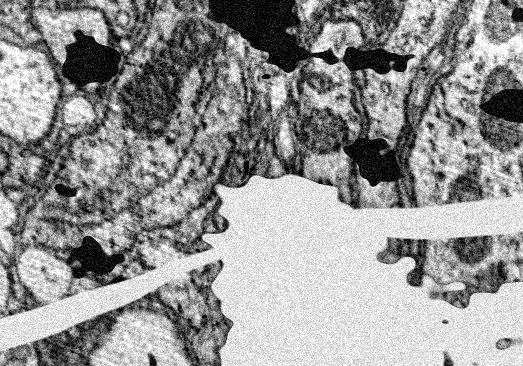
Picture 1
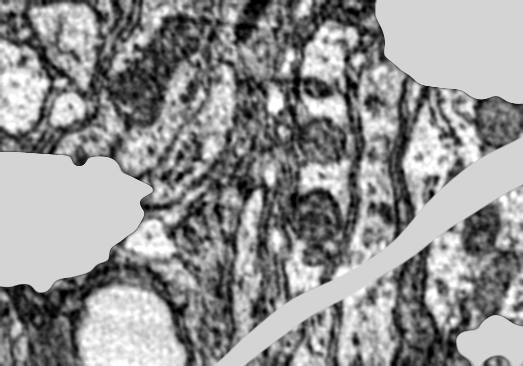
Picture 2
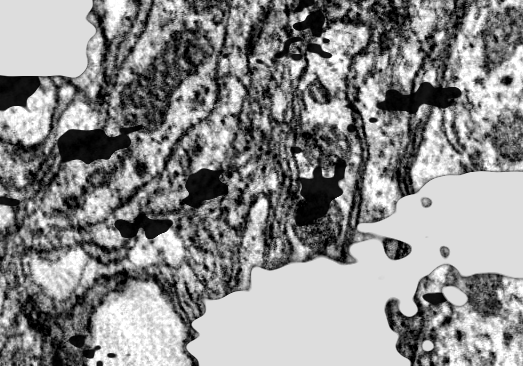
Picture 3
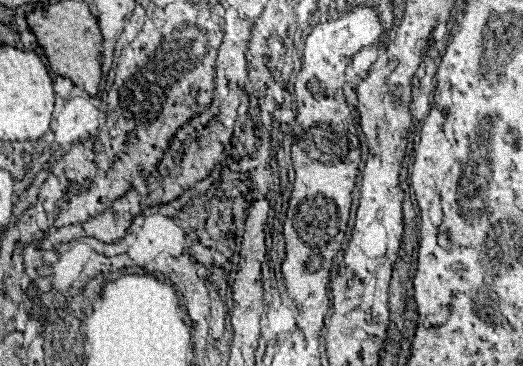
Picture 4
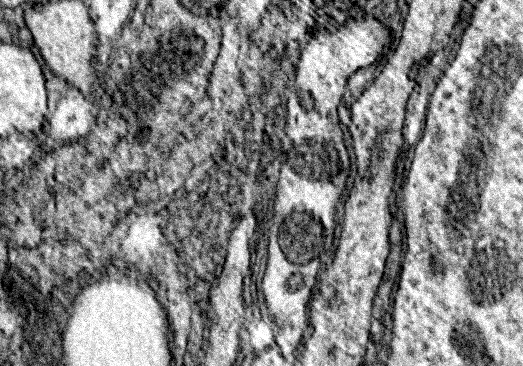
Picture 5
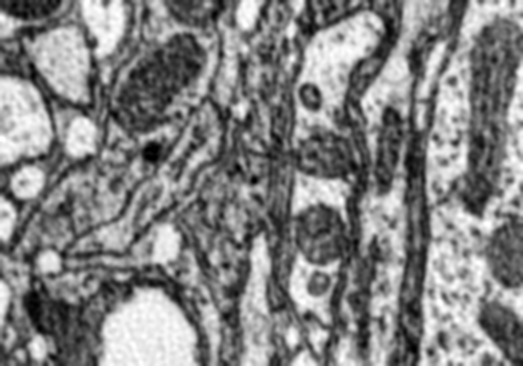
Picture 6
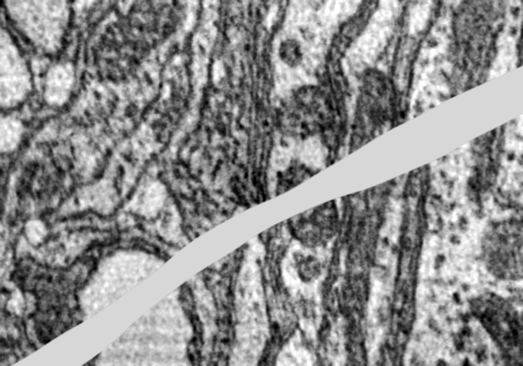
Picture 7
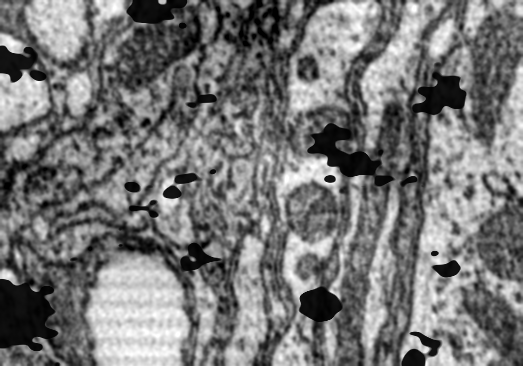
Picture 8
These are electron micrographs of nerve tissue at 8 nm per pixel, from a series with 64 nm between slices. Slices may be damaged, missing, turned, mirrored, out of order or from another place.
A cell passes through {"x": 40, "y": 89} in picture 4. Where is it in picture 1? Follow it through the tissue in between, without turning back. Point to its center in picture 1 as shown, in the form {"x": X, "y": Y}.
{"x": 15, "y": 91}

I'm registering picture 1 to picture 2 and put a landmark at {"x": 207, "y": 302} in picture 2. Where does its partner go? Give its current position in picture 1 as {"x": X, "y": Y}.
{"x": 216, "y": 321}

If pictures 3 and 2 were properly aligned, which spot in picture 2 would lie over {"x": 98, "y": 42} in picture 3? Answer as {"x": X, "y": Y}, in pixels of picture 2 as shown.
{"x": 90, "y": 31}

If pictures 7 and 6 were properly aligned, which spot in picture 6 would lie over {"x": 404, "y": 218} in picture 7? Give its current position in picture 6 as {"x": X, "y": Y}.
{"x": 408, "y": 225}

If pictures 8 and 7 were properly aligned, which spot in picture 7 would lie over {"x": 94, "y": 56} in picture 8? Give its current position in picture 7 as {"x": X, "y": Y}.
{"x": 73, "y": 39}

